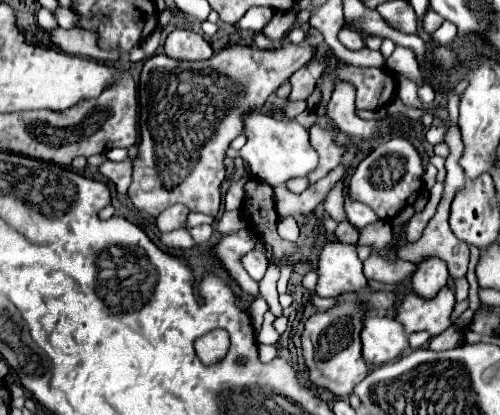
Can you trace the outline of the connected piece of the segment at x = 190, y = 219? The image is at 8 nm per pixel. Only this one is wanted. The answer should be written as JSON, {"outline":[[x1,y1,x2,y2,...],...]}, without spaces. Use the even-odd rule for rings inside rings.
{"outline":[[191,212,191,214,187,216,185,228,187,228,187,230,191,230,191,228,195,228,195,226,199,226,199,224,213,224,213,222,215,222,215,218,211,218,211,216,207,216,207,214]]}

